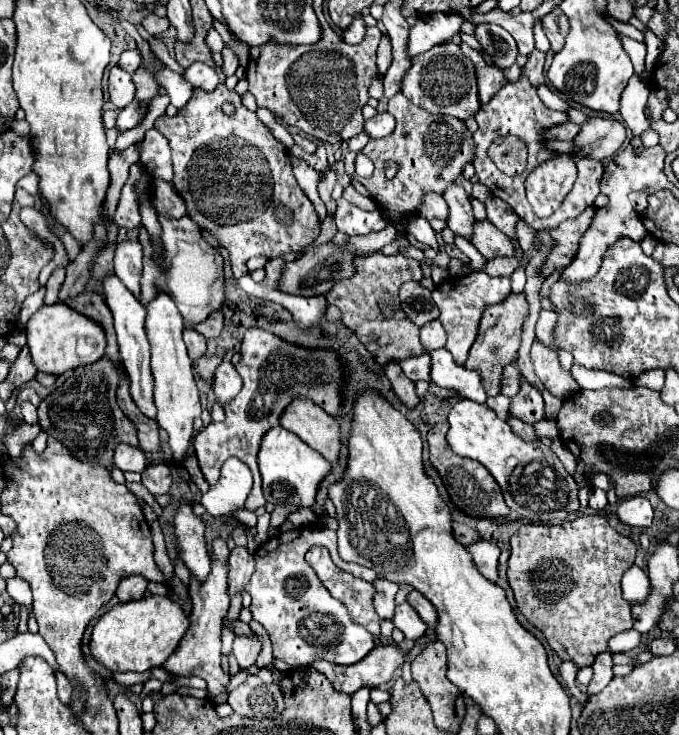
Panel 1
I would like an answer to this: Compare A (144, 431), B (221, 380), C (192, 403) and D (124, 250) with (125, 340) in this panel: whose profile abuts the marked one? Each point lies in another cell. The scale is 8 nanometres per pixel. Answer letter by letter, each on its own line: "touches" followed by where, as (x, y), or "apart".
A: touches (132, 398)
B: apart
C: touches (149, 362)
D: touches (132, 292)

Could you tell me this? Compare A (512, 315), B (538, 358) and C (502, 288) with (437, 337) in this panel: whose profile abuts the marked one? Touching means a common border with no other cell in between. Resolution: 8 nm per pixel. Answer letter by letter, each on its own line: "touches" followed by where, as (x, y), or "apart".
A: apart
B: apart
C: touches (445, 331)

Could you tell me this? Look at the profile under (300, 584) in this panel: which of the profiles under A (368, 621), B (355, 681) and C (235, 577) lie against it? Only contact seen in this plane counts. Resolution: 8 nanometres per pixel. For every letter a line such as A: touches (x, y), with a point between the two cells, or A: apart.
A: touches (328, 589)
B: touches (345, 665)
C: touches (252, 572)

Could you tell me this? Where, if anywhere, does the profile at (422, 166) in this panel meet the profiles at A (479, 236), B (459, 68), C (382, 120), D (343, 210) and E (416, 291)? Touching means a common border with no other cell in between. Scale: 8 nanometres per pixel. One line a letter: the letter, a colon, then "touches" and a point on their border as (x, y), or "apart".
A: apart
B: touches (429, 111)
C: touches (391, 131)
D: touches (384, 215)
E: apart

